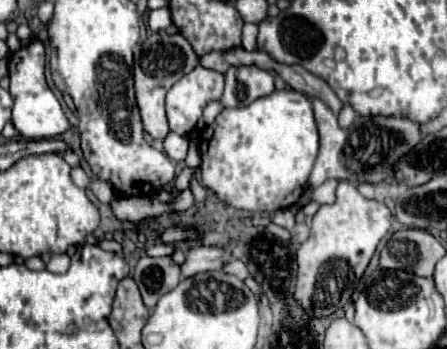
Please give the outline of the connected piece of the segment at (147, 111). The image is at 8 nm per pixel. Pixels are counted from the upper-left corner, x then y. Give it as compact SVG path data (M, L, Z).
M163 30L151 32L147 40L139 46L139 56L135 60L135 74L133 74L135 94L145 132L151 134L151 138L165 140L165 136L169 134L169 124L165 116L165 94L177 80L181 80L193 68L197 68L197 54L181 34L167 34Z

